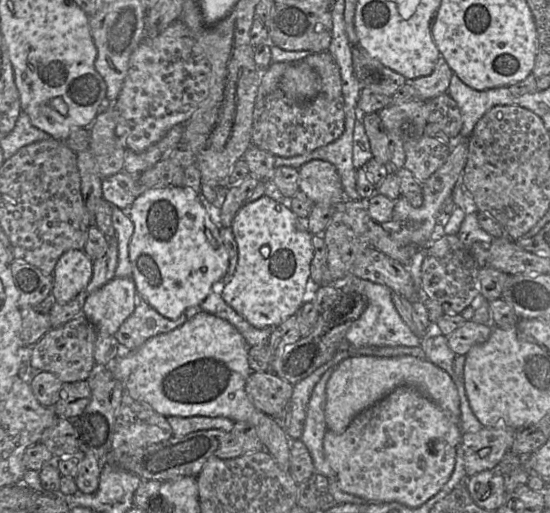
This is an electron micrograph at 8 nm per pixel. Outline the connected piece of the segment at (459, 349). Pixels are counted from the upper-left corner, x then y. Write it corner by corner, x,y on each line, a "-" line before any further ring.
467,320
447,336
447,344
456,355
466,356
472,346
481,344
489,338
493,328
493,325

